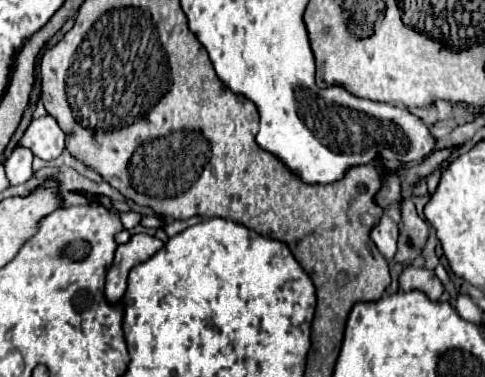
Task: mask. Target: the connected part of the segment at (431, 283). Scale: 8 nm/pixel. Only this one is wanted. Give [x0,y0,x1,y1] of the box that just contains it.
[399,267,445,301]

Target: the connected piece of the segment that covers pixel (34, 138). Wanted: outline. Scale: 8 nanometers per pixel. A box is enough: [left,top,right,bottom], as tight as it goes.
[17,115,65,161]

